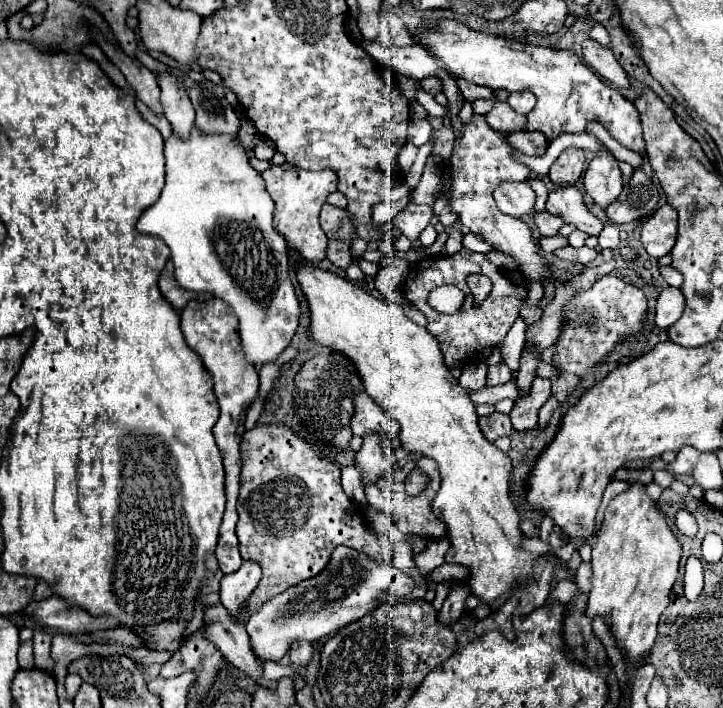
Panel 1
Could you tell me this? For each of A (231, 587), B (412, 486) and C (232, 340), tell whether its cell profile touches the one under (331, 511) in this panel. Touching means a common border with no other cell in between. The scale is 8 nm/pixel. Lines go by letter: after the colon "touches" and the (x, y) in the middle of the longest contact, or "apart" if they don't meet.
A: touches (260, 577)
B: apart
C: touches (237, 496)

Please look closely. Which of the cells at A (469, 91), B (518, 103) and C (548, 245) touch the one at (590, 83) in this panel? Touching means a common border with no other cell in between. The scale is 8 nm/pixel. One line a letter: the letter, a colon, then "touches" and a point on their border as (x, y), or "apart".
A: touches (476, 84)
B: touches (530, 92)
C: apart

